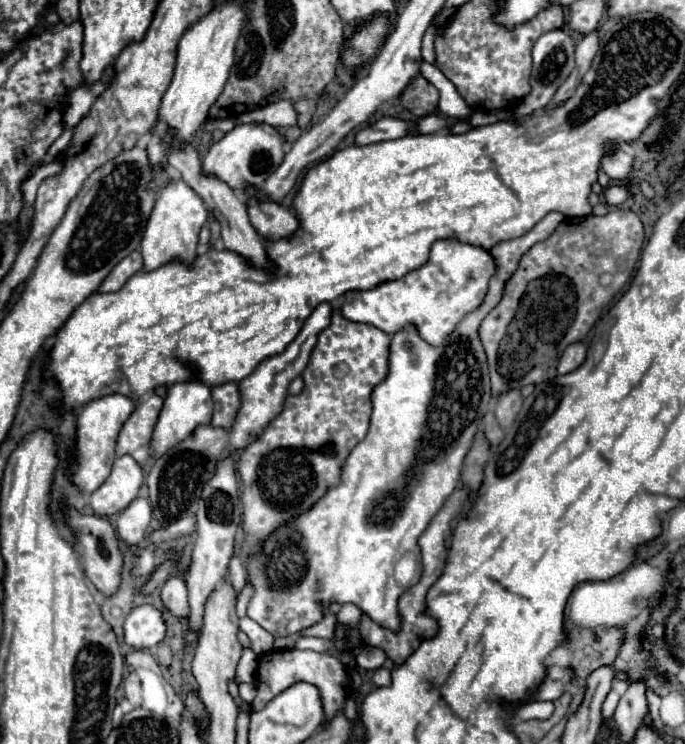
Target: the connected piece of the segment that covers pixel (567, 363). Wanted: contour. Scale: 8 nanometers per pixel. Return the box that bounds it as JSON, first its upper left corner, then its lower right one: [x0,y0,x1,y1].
[557,342,587,374]

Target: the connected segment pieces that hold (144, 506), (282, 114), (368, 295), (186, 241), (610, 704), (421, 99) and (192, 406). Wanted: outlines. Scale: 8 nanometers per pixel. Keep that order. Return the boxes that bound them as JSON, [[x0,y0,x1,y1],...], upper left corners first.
[[117,498,151,544],[237,100,297,128],[341,240,495,346],[141,178,207,270],[601,690,619,722],[401,76,439,118],[151,366,213,456]]

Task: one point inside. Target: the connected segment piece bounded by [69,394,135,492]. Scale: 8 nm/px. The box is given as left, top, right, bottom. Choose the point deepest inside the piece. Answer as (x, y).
(98, 425)

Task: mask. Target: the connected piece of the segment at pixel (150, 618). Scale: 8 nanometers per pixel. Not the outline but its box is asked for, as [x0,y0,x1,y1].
[125,604,165,648]

